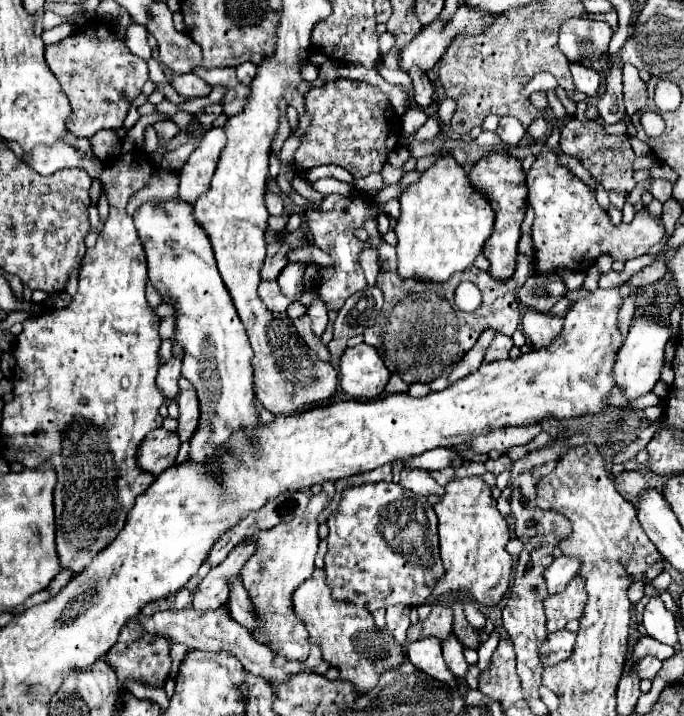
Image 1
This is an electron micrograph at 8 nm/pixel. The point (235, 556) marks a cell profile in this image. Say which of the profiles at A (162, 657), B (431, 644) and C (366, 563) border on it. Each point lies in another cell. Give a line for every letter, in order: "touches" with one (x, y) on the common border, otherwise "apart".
A: apart
B: apart
C: apart

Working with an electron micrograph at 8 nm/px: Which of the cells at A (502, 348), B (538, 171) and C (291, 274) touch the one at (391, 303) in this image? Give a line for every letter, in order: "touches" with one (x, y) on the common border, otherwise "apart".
A: touches (504, 334)
B: touches (533, 265)
C: apart

